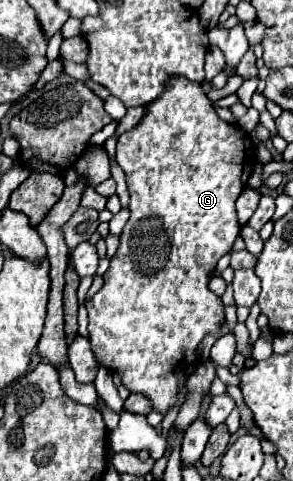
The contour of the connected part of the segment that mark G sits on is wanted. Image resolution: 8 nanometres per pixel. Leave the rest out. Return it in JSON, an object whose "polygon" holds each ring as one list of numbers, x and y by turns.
{"polygon":[[175,76,175,80,171,80,171,84,167,84,167,92,163,92,163,96,159,96,159,100,153,100,151,104,145,106,145,116,139,120,139,124,133,130,121,134,119,140,117,140,117,154,115,154,115,158,117,158,117,162,123,168,125,178,127,178,127,188,129,188,129,196,131,196,131,204,129,204,131,218,129,218,129,222,125,224,125,228,123,228,123,232,119,236,117,254,111,258,109,270,103,276,105,278,105,286,91,300,87,300,87,312,89,312,89,328,87,330,89,330,91,350,93,350,95,358,97,358,97,362,101,366,107,366,111,372,119,374,123,386,129,392,143,394,145,398,149,398,153,410,163,414,163,416,175,406,179,390,183,388,185,380,193,374,193,370,199,366,199,354,197,354,199,344,203,342,203,338,207,334,219,332,223,322,225,322,225,306,223,306,221,298,209,290,207,284,209,284,209,280,211,280,211,276,215,272,217,260,221,256,225,256,233,248,233,242,235,242,235,238,241,232,241,226,239,226,237,214,235,214,235,200,237,200,239,192,245,188,247,178,251,174,251,170,247,166,253,160,251,158,253,154,255,154,255,146,251,142,251,136,245,130,241,130,239,126,223,122,215,114,213,102,203,92,203,86,195,84,191,80,183,80,183,76]]}

